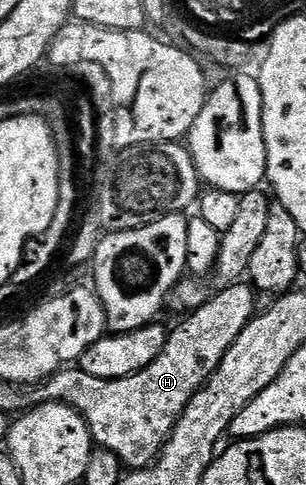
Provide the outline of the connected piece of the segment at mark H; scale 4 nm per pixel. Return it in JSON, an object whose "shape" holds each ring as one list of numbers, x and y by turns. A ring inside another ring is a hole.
{"shape":[[242,285,219,289,199,310,189,311,186,319,167,333,161,356,140,372,104,380,88,376,81,368,63,368,41,383,41,397,72,407,86,421,91,439,101,449,111,450,123,467,151,465,192,396,214,375,236,336,254,317,255,291]]}

